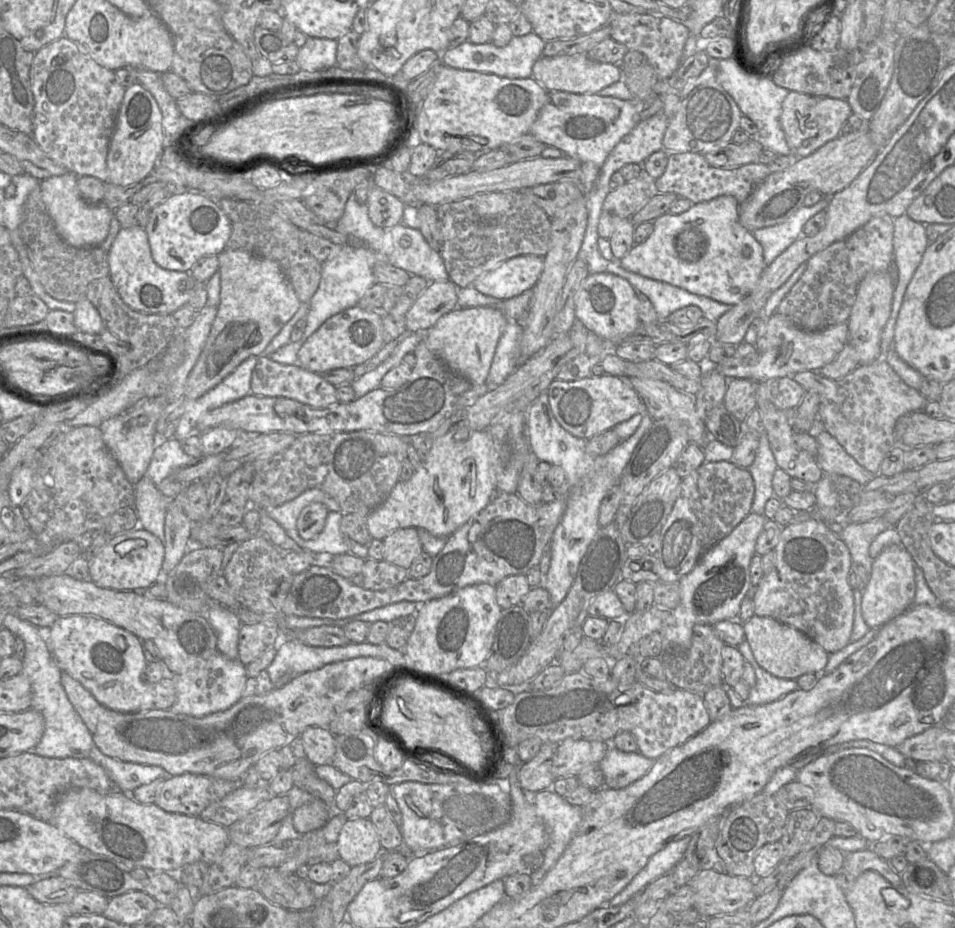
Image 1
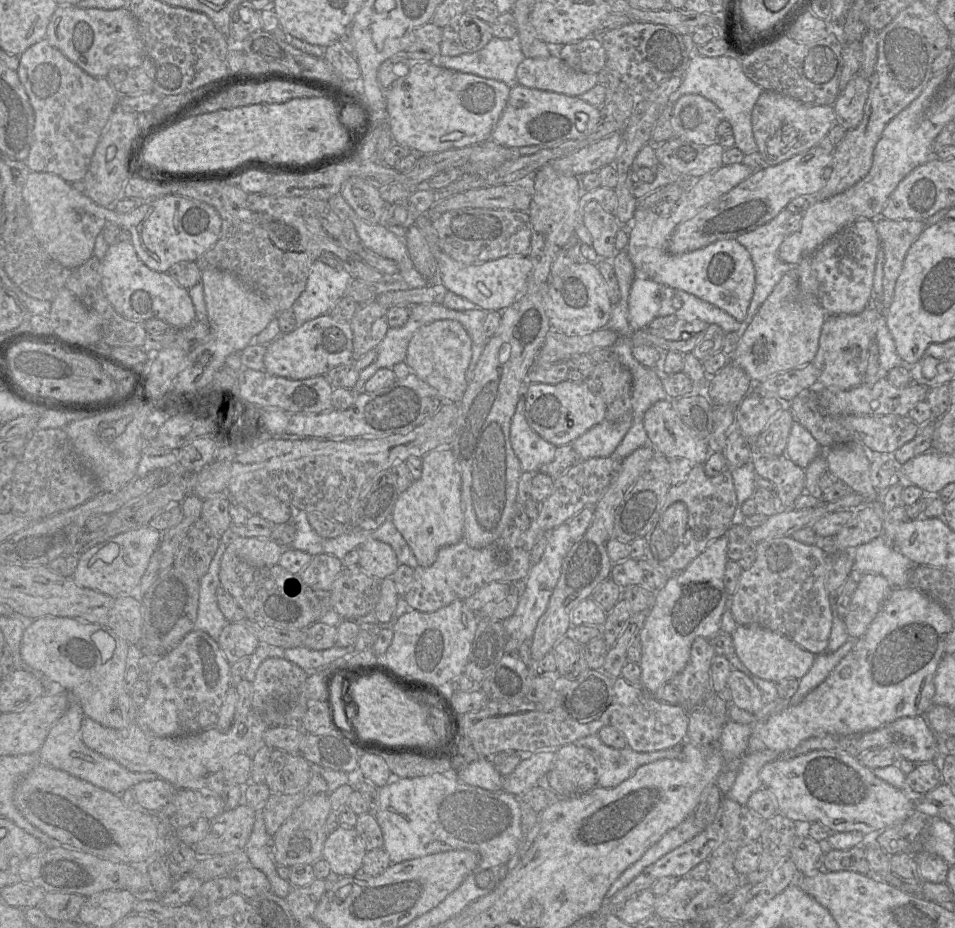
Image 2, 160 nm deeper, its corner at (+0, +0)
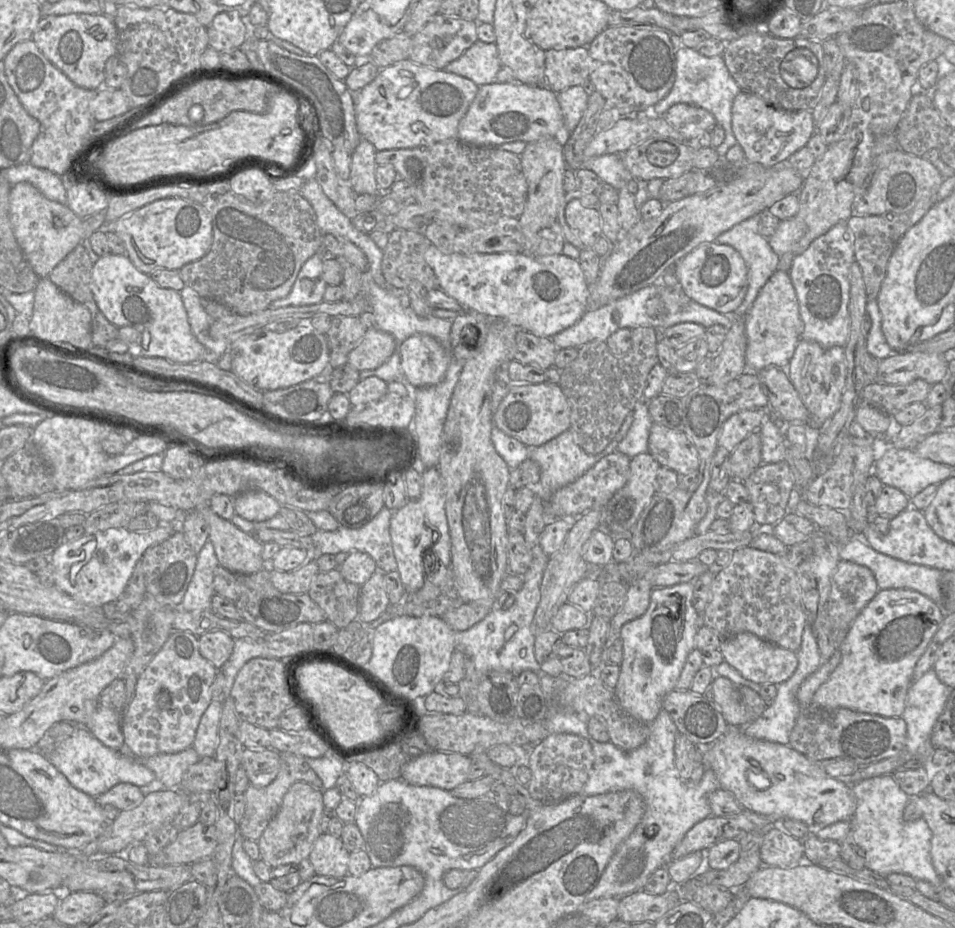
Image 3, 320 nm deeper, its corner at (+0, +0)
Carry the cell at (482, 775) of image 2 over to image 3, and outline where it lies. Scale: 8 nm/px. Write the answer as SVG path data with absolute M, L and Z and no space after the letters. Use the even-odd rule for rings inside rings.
M431 751L411 758L400 779L417 786L432 786L451 791L468 781L472 758L455 752Z

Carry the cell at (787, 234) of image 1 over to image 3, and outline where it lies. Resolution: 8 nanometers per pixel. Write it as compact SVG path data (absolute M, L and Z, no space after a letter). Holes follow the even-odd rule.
M756 214L720 234L715 242L726 244L737 250L748 269L748 290L742 304L734 312L745 317L760 291L778 270L779 258L768 239L758 232L762 214Z

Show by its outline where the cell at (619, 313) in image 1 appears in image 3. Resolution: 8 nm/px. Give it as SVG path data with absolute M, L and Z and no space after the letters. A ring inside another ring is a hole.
M428 241L424 258L434 271L440 289L471 310L468 313L505 320L539 337L552 338L575 324L587 311L589 284L580 263L562 254L446 254Z

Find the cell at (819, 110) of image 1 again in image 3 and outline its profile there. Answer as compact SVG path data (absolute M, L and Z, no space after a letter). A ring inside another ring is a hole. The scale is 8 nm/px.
M741 91L732 105L732 131L745 154L745 158L766 168L785 162L792 154L804 147L816 132L812 111L785 111L766 104L760 97Z

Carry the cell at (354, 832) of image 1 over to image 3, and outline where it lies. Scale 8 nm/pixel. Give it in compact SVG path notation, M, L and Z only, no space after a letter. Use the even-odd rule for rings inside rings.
M323 833L316 839L308 860L316 875L341 878L348 875L349 856L340 837Z

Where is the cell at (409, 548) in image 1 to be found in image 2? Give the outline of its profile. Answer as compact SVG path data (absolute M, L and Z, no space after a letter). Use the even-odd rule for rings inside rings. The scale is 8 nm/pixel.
M373 538L360 545L359 556L358 567L379 580L391 577L400 565L392 547Z

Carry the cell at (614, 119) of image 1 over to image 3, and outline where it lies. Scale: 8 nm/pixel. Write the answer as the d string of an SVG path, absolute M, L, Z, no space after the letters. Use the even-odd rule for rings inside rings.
M497 82L479 86L478 92L458 125L457 138L476 146L497 146L504 143L537 141L554 137L564 145L568 140L560 137L563 115L557 93L548 87L520 82Z

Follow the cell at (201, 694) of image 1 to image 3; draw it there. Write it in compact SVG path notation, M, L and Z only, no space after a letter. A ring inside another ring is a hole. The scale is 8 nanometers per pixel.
M172 631L138 676L135 694L121 719L124 746L135 756L174 754L192 746L201 716L212 702L211 685L218 668L199 651L198 636Z

